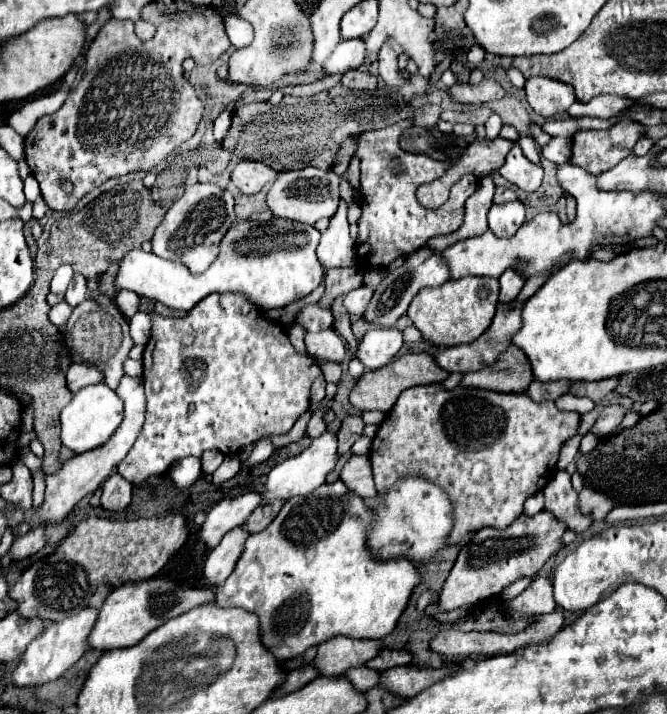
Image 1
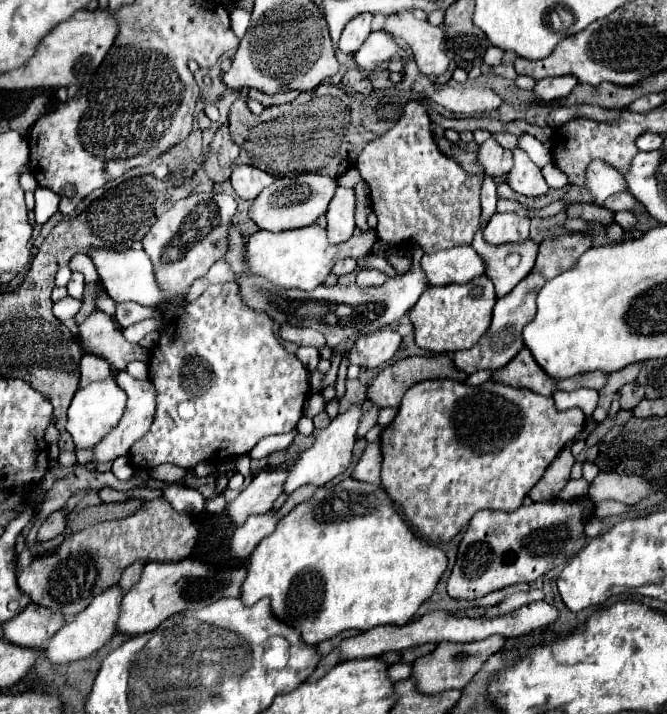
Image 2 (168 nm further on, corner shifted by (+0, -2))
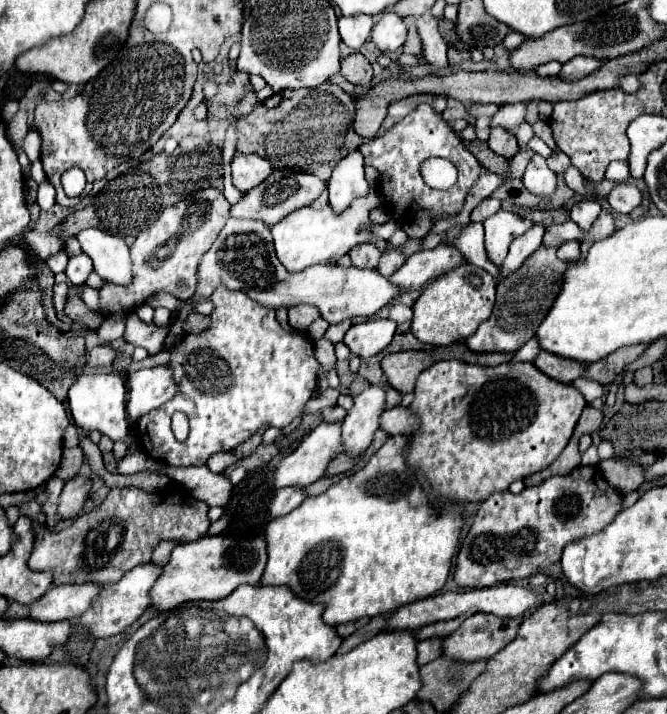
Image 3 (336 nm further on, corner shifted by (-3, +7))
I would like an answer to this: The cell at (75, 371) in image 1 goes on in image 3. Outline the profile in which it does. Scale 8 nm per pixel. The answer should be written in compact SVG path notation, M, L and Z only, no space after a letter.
M95 346L95 348L89 352L87 362L89 362L91 366L111 366L117 354L119 354L119 352L117 352L115 348L111 348L111 346Z

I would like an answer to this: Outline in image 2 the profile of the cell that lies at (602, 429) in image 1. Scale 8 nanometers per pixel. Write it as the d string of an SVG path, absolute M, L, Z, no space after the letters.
M628 383L626 387L620 389L620 409L626 409L626 411L632 411L644 397L644 387L636 385L636 383Z

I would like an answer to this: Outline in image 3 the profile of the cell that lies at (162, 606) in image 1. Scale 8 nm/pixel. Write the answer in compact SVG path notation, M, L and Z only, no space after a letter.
M203 536L195 542L179 544L171 554L171 562L167 562L163 574L151 590L151 604L159 610L171 610L191 600L221 600L241 584L257 586L261 582L265 564L265 536L255 536L249 540L233 540L229 536Z

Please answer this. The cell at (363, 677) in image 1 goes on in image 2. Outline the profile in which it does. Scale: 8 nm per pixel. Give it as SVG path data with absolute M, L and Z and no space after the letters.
M400 663L400 665L390 665L388 671L386 671L386 675L388 675L388 679L392 683L396 683L396 681L402 681L402 679L408 679L410 677L410 671L412 671L412 665Z

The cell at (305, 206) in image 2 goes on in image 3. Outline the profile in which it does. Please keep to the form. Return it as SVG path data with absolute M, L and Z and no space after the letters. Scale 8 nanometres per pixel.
M275 170L265 182L261 182L253 190L245 192L243 198L231 206L231 216L243 218L243 220L261 220L267 226L273 226L279 220L283 220L291 210L297 210L301 206L309 206L325 190L325 186L327 186L327 182L317 178L315 174Z

